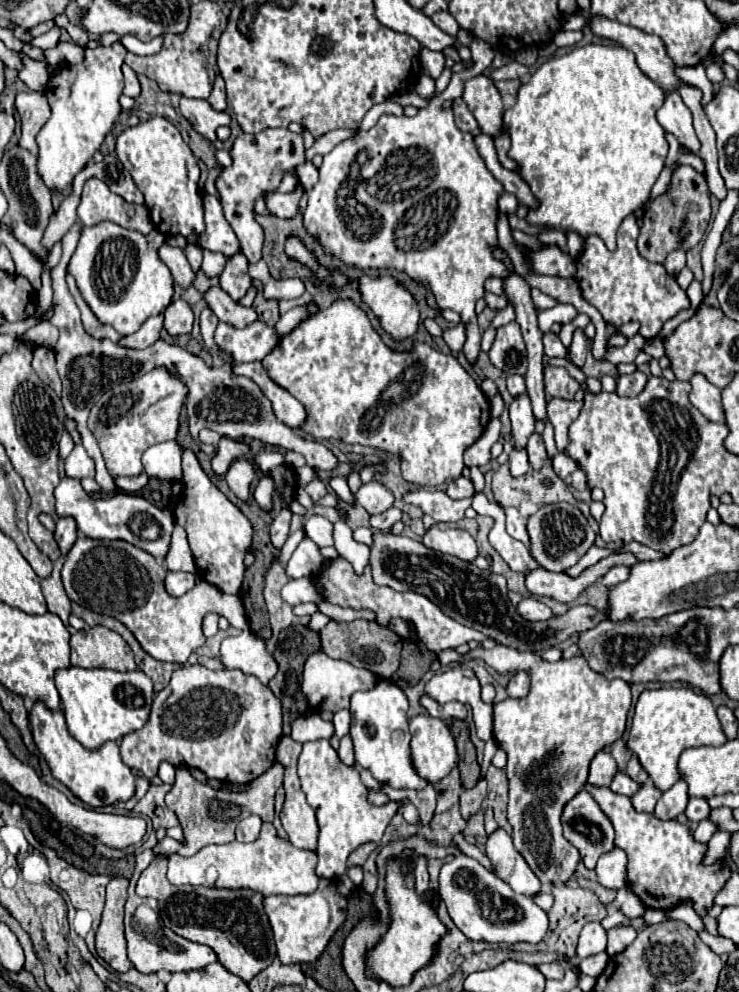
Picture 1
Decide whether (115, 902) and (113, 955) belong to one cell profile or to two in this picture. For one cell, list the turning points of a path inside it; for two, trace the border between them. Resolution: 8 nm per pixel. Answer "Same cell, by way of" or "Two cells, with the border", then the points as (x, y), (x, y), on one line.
Same cell, by way of (111, 928)

